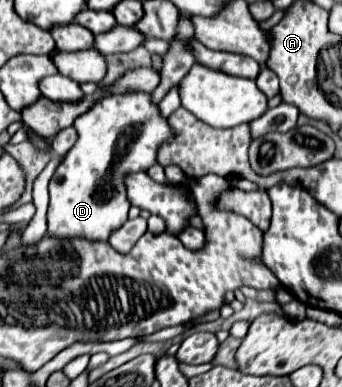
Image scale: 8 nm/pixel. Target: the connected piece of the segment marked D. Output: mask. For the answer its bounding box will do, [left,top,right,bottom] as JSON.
[47,93,171,239]

